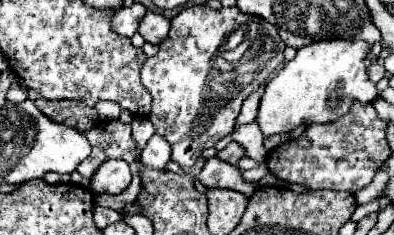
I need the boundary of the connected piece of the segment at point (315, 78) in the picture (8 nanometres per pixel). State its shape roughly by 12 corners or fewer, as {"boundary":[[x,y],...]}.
{"boundary":[[347,39],[301,47],[265,87],[263,135],[333,123],[377,97]]}

